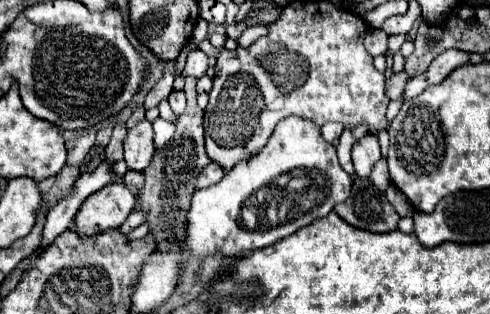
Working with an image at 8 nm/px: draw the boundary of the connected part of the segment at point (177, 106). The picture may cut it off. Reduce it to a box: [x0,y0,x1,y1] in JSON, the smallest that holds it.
[168,90,186,116]

